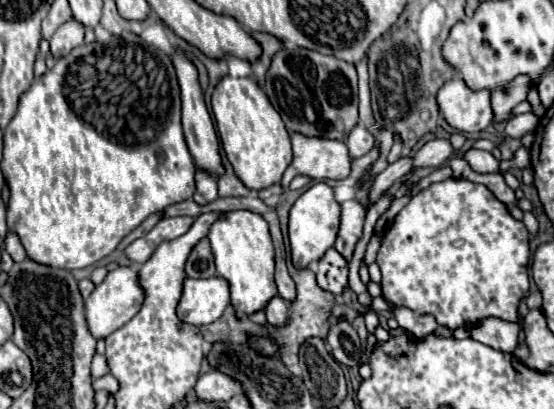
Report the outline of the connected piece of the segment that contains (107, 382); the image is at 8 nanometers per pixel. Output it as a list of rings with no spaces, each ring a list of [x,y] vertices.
[[[106,375],[106,377],[102,377],[102,379],[94,379],[92,385],[94,385],[96,391],[98,391],[98,389],[106,389],[106,391],[110,391],[110,393],[116,393],[116,389],[120,389],[118,381],[116,381],[112,375]]]

